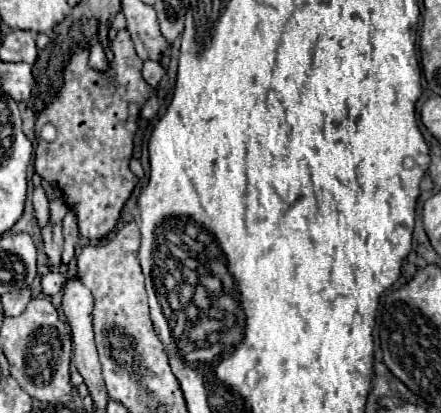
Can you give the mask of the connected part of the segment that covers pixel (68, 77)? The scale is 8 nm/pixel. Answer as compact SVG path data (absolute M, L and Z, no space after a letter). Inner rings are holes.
M125 28L117 32L113 52L115 58L105 72L97 72L87 64L89 50L77 52L63 72L63 90L35 122L35 172L59 186L67 206L77 214L81 238L89 242L101 240L115 228L119 212L137 184L137 176L129 170L133 136L141 106L157 92L141 78L143 60L137 58ZM47 122L57 128L57 138L49 144L39 136Z

